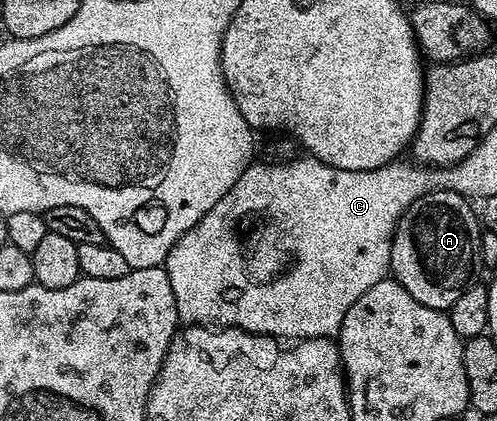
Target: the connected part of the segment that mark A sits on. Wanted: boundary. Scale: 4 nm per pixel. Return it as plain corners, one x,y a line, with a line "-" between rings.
429,192
424,194
400,218
396,226
390,251
390,272
416,302
449,310
452,302
471,283
474,263
480,260
480,220
470,209
471,201
455,192

